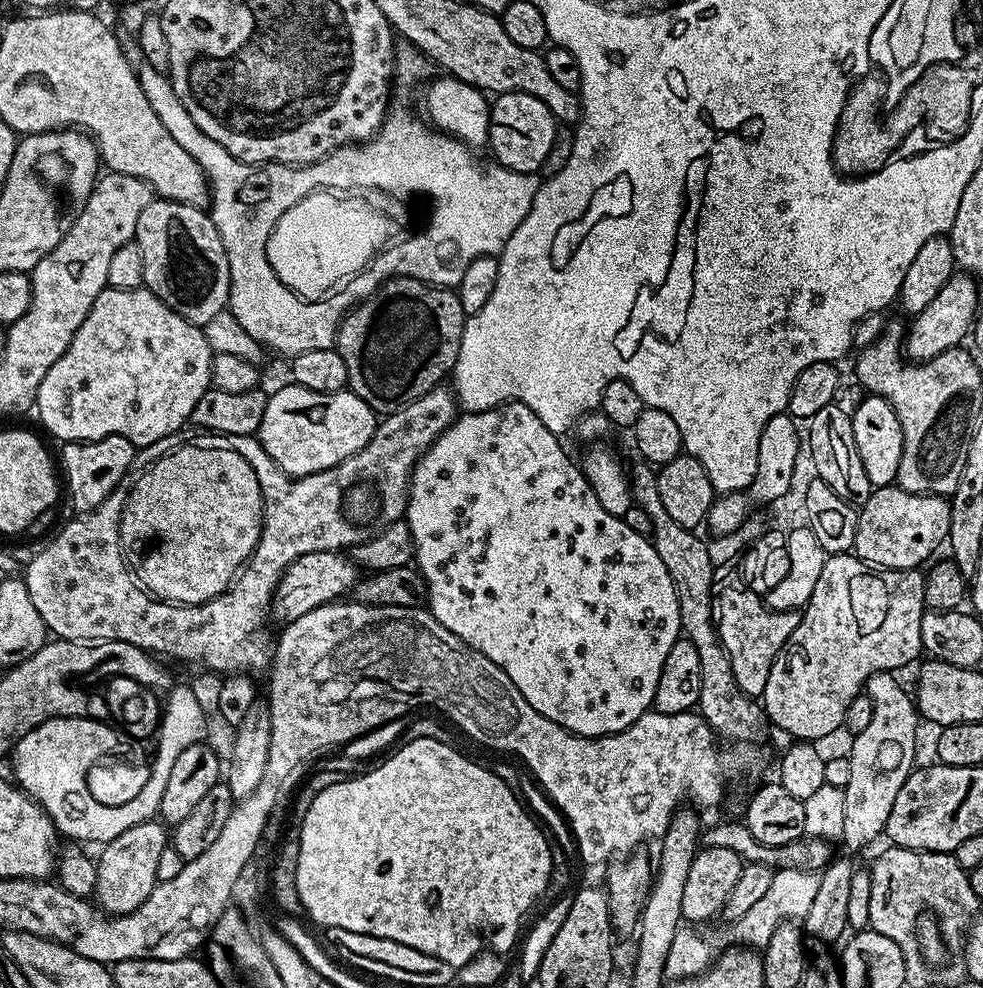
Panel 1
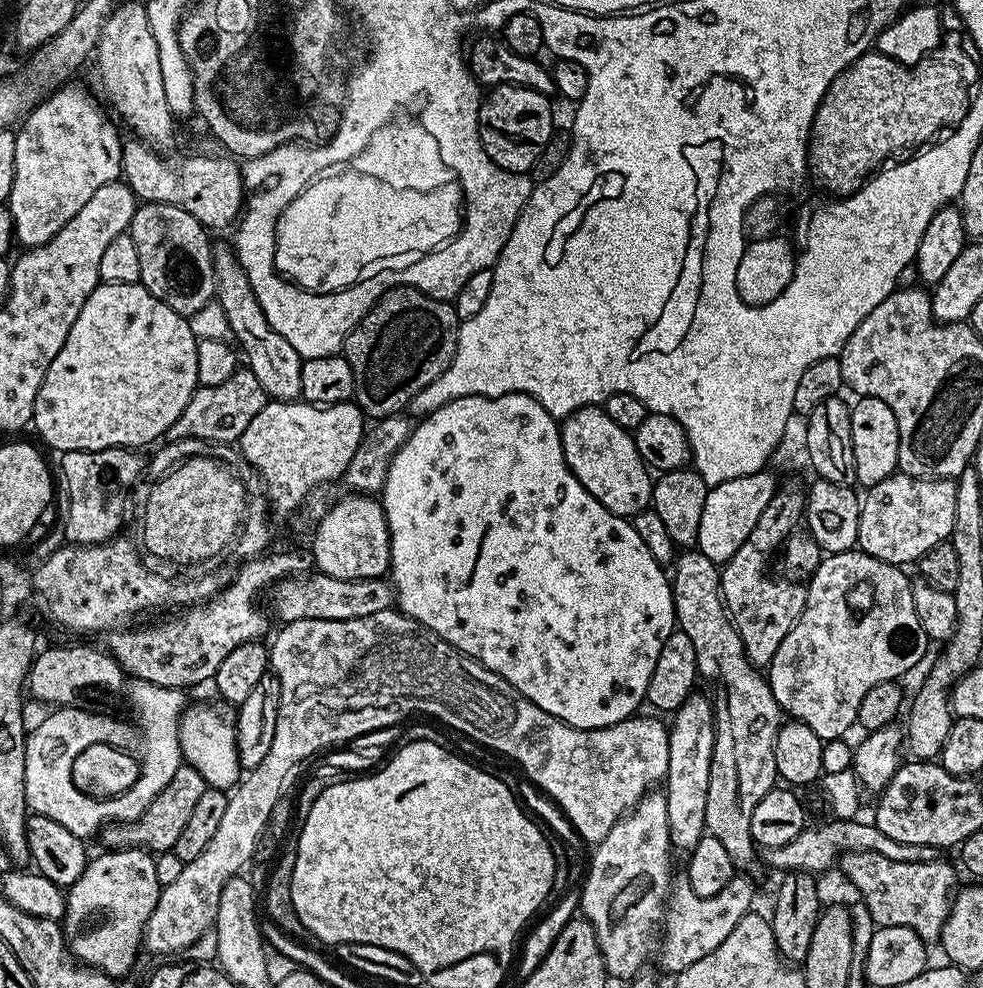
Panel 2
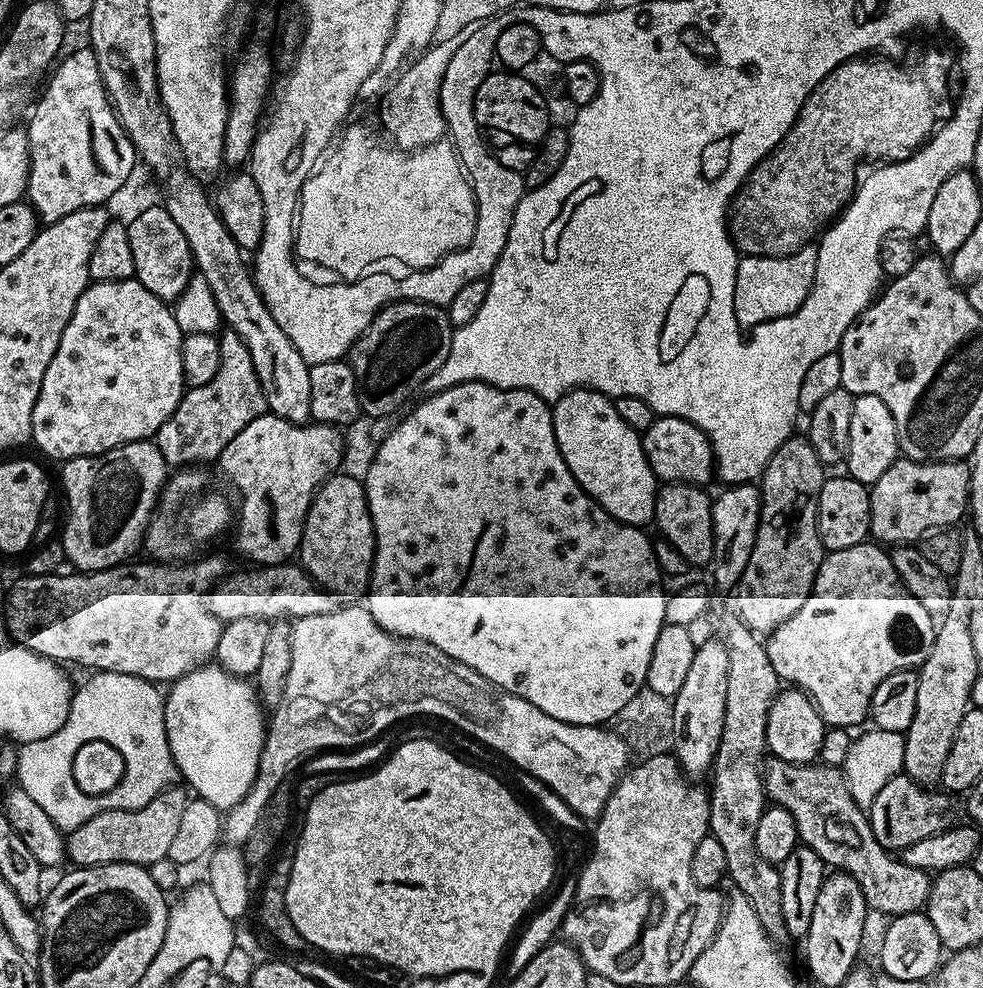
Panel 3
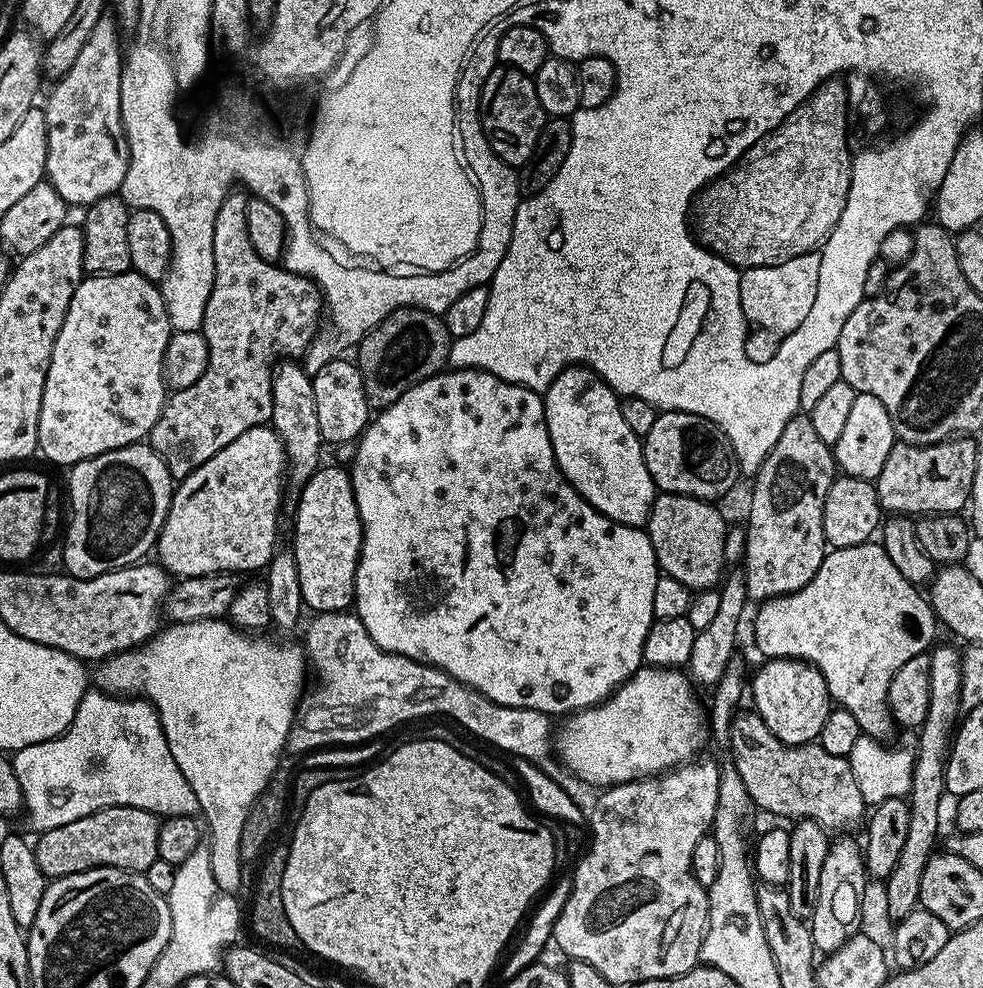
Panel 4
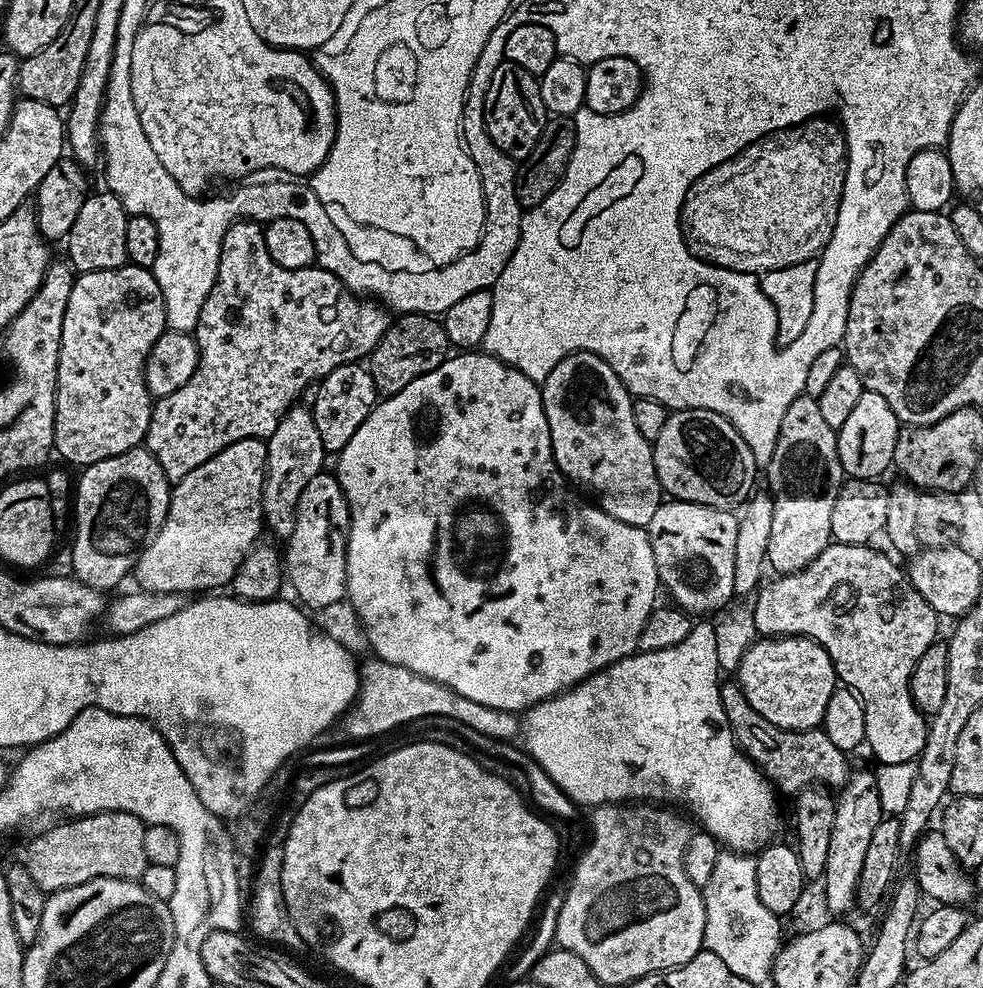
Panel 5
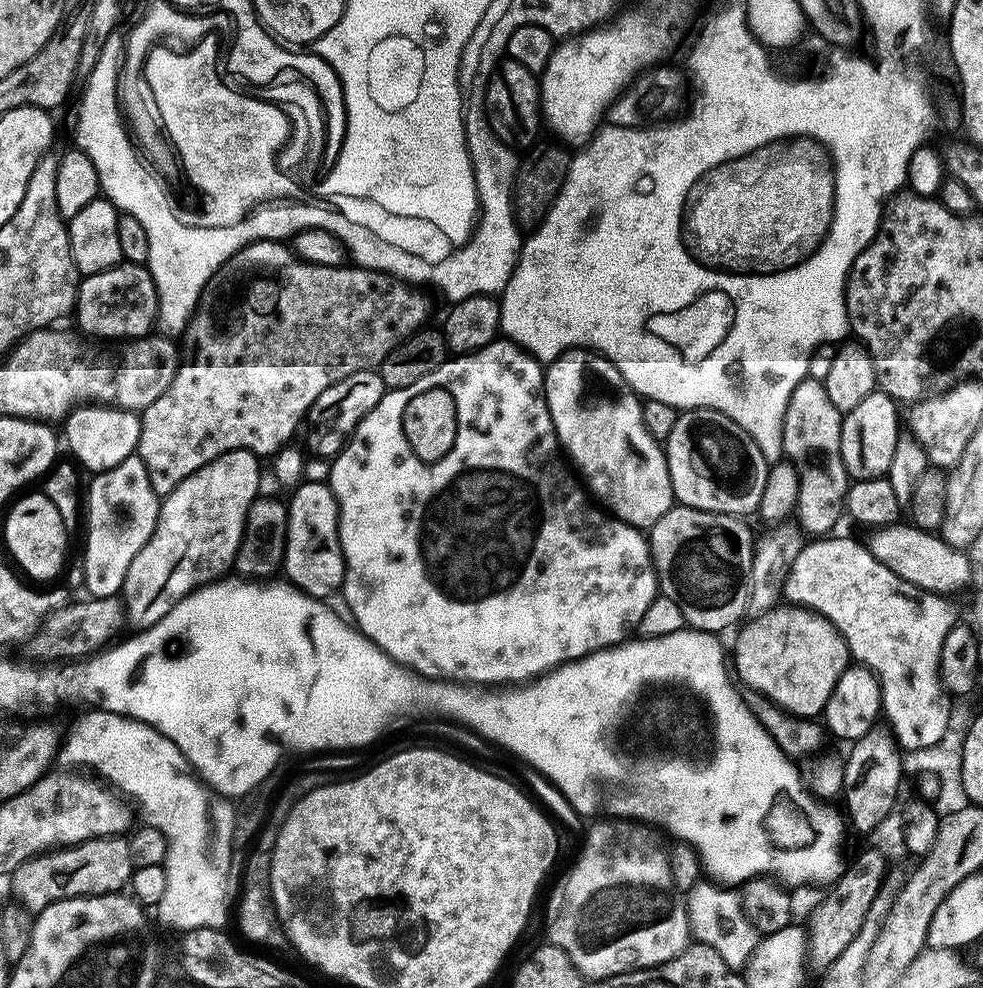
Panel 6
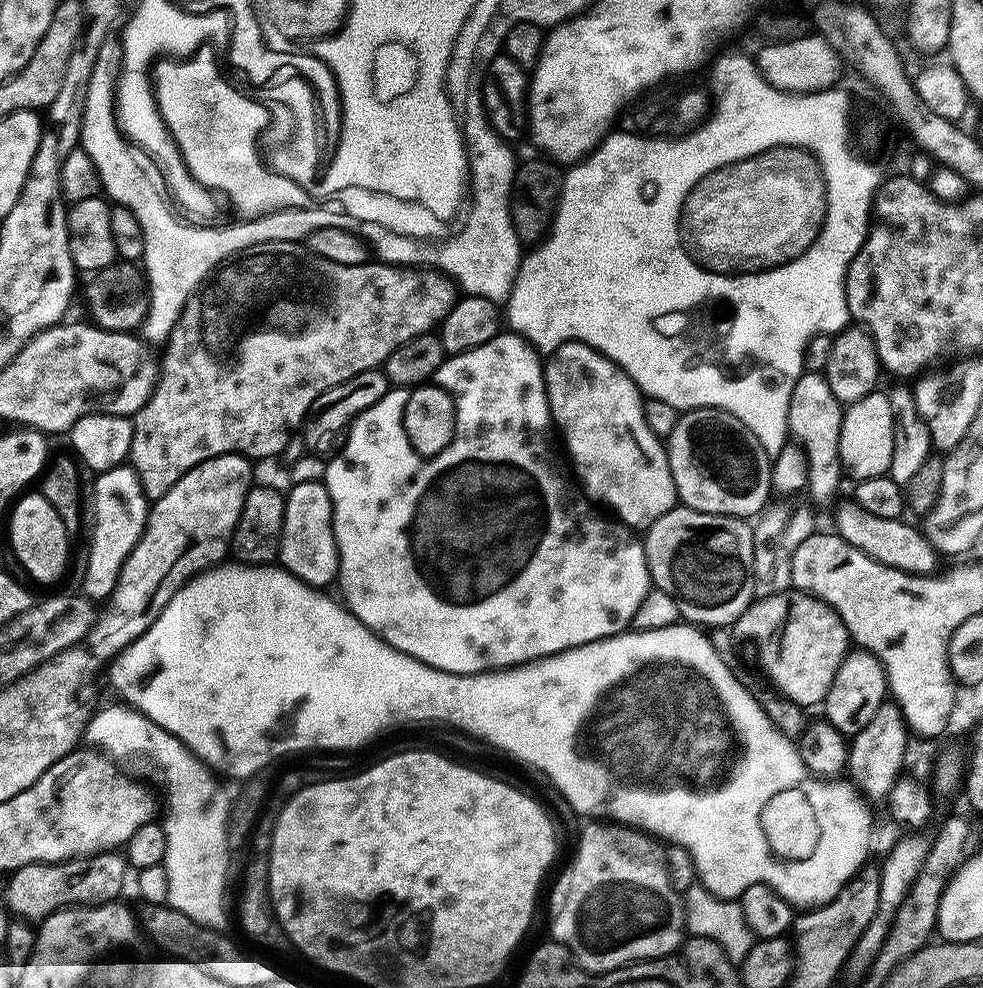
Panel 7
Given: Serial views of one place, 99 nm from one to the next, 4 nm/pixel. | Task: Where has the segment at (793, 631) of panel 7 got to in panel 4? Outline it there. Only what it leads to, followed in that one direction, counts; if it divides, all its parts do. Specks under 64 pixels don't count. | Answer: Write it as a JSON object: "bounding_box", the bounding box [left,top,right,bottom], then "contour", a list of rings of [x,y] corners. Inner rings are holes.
{"bounding_box":[750,660,834,744],"contour":[[[774,660],[763,661],[764,665],[756,672],[756,677],[750,680],[750,698],[756,703],[759,723],[770,726],[770,734],[787,744],[810,744],[820,739],[822,726],[826,726],[828,713],[834,707],[834,701],[828,694],[826,678],[807,660]]]}

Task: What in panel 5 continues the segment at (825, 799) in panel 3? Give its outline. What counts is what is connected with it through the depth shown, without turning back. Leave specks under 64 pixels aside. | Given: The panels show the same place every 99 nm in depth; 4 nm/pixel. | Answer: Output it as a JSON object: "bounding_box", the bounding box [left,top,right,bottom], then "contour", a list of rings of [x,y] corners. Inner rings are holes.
{"bounding_box":[720,679,850,794],"contour":[[[725,679],[720,686],[722,710],[726,710],[728,725],[736,747],[747,756],[781,793],[795,794],[809,786],[827,786],[829,789],[839,789],[850,775],[849,757],[824,733],[823,727],[811,728],[795,732],[782,730],[774,726],[774,722],[755,722],[748,724],[747,716],[756,716],[754,706],[746,702],[746,694],[735,679]]]}

